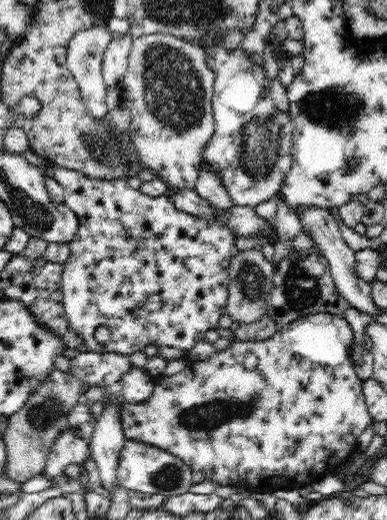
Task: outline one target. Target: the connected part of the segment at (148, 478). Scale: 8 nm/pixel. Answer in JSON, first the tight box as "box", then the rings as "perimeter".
{"box":[116,440,194,497],"perimeter":[[[128,440],[125,443],[116,472],[120,487],[130,488],[130,490],[144,494],[160,494],[160,496],[166,497],[186,494],[190,493],[190,487],[194,484],[193,470],[184,461],[156,446],[140,441]]]}

